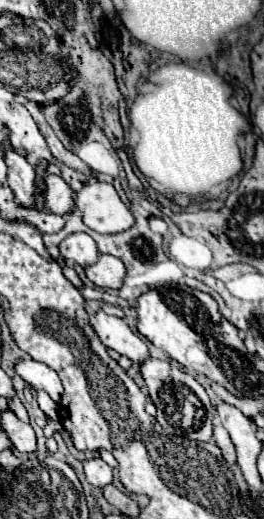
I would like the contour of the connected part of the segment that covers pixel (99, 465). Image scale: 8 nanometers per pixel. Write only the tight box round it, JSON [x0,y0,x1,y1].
[82,457,112,487]

